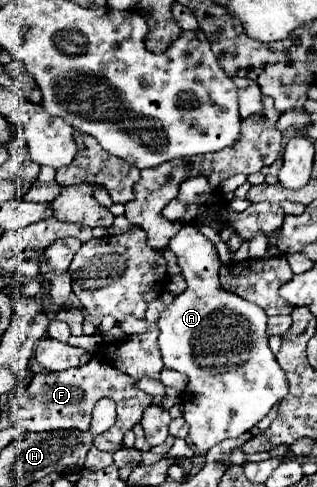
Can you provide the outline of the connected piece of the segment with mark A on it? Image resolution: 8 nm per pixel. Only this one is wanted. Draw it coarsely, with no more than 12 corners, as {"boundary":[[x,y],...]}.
{"boundary":[[171,238],[187,290],[157,326],[199,452],[287,398],[263,308],[219,288],[215,246]]}

